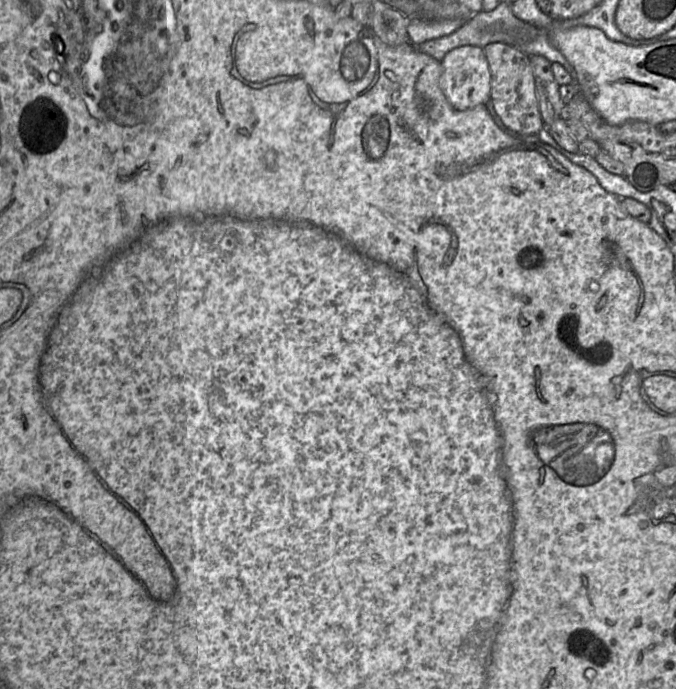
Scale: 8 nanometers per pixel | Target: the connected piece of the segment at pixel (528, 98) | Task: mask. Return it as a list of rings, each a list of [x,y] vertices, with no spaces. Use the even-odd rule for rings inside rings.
[[[500,42],[490,43],[483,49],[491,75],[490,99],[497,116],[505,127],[519,136],[538,135],[546,125],[541,118],[538,106],[530,56],[515,46]]]

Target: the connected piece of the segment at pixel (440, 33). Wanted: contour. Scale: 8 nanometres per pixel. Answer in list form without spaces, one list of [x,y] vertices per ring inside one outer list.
[[[409,19],[407,32],[410,41],[418,47],[426,41],[437,39],[453,33],[461,28],[466,19],[449,19],[428,21],[423,19]]]

